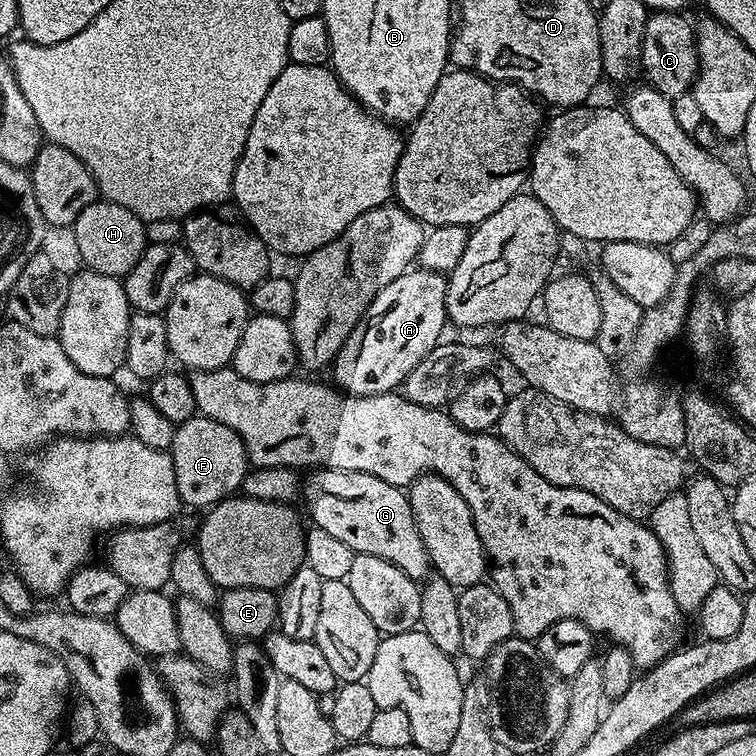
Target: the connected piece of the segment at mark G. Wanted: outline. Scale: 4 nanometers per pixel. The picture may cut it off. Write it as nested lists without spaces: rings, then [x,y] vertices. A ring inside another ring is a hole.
[[[317,468],[307,476],[302,484],[302,500],[304,496],[315,527],[346,542],[354,553],[377,556],[398,566],[411,580],[420,582],[429,575],[426,546],[422,546],[422,534],[418,534],[414,510],[410,510],[408,494],[403,487],[382,482],[382,478],[374,478],[374,474],[354,470]]]

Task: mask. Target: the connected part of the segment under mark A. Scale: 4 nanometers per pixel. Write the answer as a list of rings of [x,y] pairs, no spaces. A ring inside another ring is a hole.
[[[416,266],[394,278],[394,282],[370,302],[354,330],[350,330],[350,338],[346,338],[342,350],[332,361],[330,373],[335,387],[350,396],[397,391],[418,362],[441,343],[444,324],[449,323],[447,293],[448,282],[442,272]]]

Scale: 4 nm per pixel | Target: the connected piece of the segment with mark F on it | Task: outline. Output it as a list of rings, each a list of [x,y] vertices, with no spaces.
[[[199,414],[176,425],[170,451],[180,502],[187,507],[189,504],[192,508],[207,510],[221,500],[235,497],[241,491],[245,474],[250,471],[248,451],[242,438],[238,438],[230,426],[222,426],[222,422],[214,422]]]

